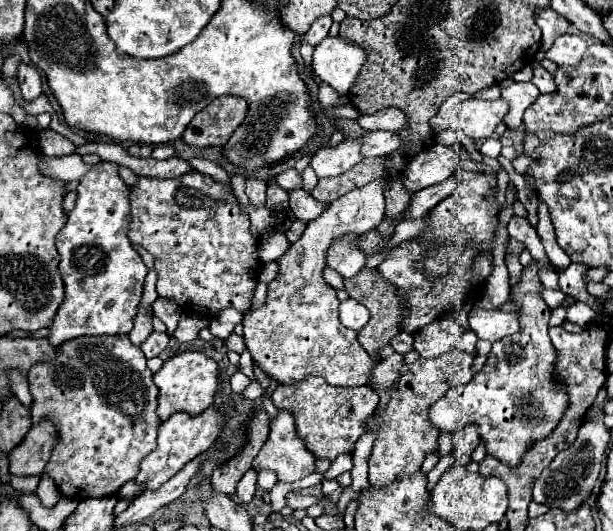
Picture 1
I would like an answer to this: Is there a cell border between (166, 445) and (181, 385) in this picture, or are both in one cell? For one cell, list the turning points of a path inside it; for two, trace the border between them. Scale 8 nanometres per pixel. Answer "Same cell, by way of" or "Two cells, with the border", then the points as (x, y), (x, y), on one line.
Two cells, with the border (162, 421), (168, 420), (173, 414), (179, 412), (186, 412), (188, 415), (194, 416), (212, 407)

